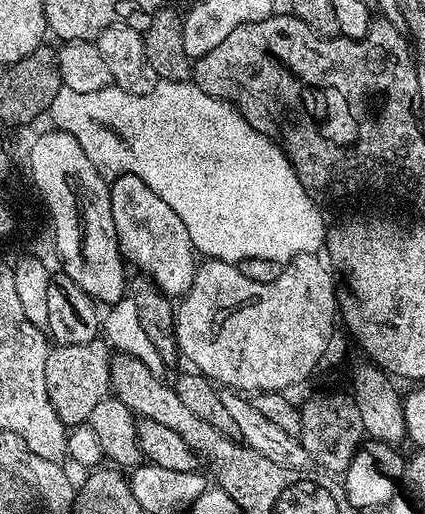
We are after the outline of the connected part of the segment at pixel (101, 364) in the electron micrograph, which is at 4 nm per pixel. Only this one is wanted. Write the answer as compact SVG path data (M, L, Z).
M101 338L80 345L54 345L44 365L44 385L48 385L48 401L67 427L85 424L96 409L96 401L107 398L110 389L110 357L112 351Z

